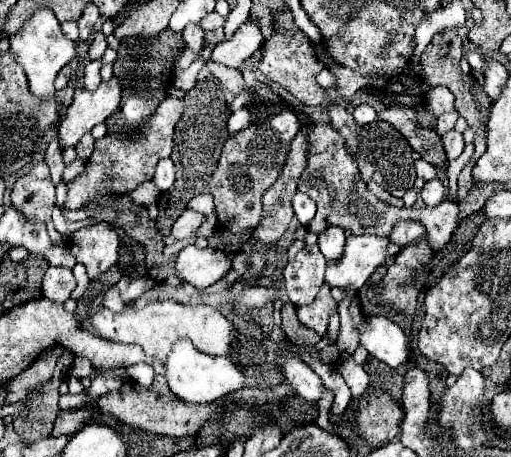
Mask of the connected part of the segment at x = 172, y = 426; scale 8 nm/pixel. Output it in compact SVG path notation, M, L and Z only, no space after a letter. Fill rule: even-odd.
M155 375L155 381L149 389L137 385L133 379L127 379L119 391L99 397L99 409L103 413L117 417L125 425L131 425L131 427L143 429L143 431L151 431L151 433L169 435L169 437L185 437L185 435L197 433L205 425L205 421L211 419L211 415L215 413L215 409L211 405L193 405L193 403L167 401L167 399L161 401L161 399L157 399L157 395L165 395L165 397L171 395L165 377Z

